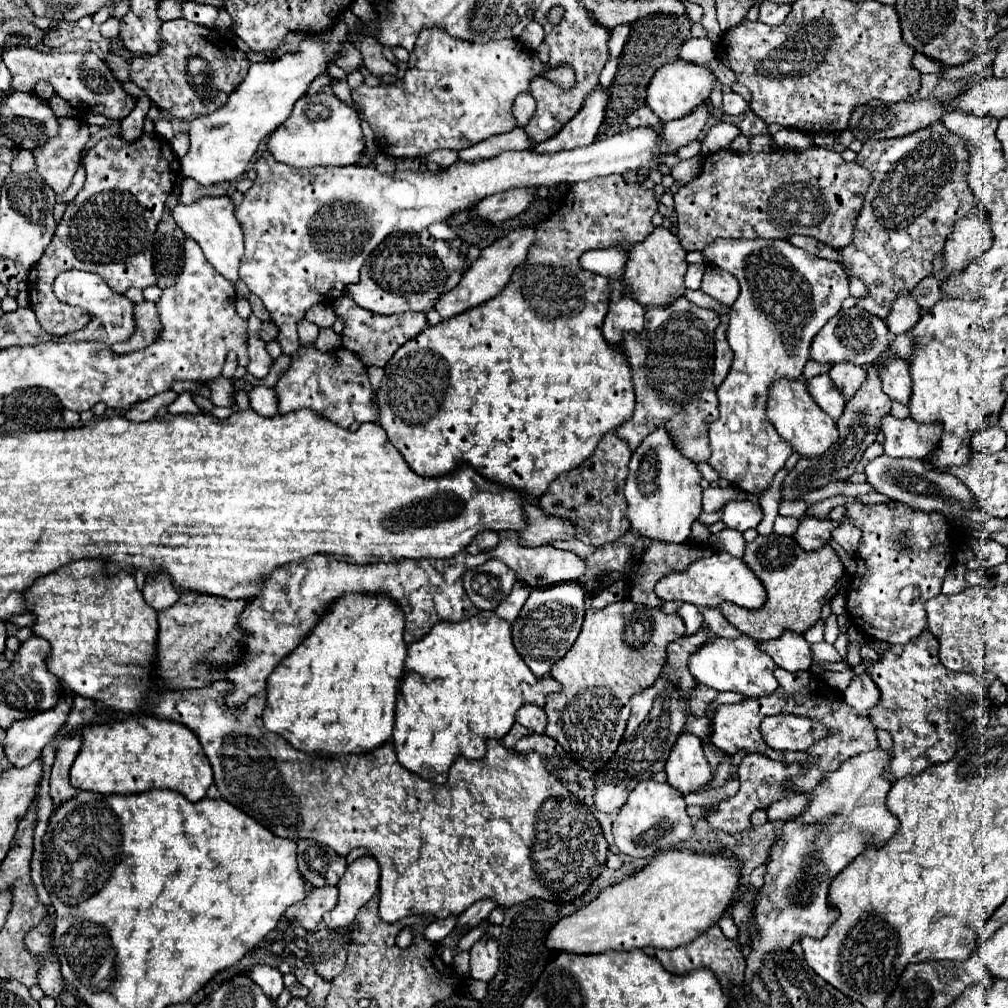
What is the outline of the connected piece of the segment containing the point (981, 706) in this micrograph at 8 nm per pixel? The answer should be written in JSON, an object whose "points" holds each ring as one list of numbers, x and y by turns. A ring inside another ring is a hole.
{"points":[[923,630,917,638,913,638,905,646,891,646,877,662,873,662,867,668,869,676,881,690,879,704,869,712,869,720,877,726,887,730,893,736,893,758,891,764,885,770,885,778,895,782,897,778,903,778,907,774,921,774,927,766,937,762,947,762,957,752,957,736,955,730,976,726,981,732,988,727,989,718,987,712,992,705,987,697,987,688,995,680,995,674,965,674,965,672,951,672,945,670,939,662,939,644,937,638]]}

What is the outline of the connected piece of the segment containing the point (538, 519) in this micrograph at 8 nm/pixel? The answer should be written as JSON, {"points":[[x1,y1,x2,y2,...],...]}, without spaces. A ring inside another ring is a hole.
{"points":[[527,504,525,514,527,528,519,532,523,546,543,546,553,540,575,540,577,526,573,520,547,516,545,510,541,510,537,504]]}

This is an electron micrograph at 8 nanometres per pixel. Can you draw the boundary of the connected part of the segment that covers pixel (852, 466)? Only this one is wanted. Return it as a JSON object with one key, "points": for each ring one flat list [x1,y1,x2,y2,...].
{"points":[[869,366,867,372,869,372,869,376,867,376,865,384,847,402,843,416,837,420,837,426,841,430,841,436,837,440,837,446,833,446,833,450,829,450,829,456,823,454,821,458,801,458,797,462,797,466,789,472,789,476,783,480,783,486,781,486,781,502,783,500,791,500,791,502,793,500,801,500,811,490,823,488,829,482,845,480,845,478,849,478,857,470,857,466,859,466,859,462,863,458,863,452,867,450,869,444,875,442,875,436,877,436,879,426,881,426,881,416,885,416,891,410,891,400,881,390,881,378,877,376,875,366]]}

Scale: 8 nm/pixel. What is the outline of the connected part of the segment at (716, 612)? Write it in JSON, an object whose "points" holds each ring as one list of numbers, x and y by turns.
{"points":[[709,608,709,610,703,610,703,616,705,616,705,622,709,626,709,630,721,638,737,638,741,632,731,626,725,616,721,614,719,608]]}

